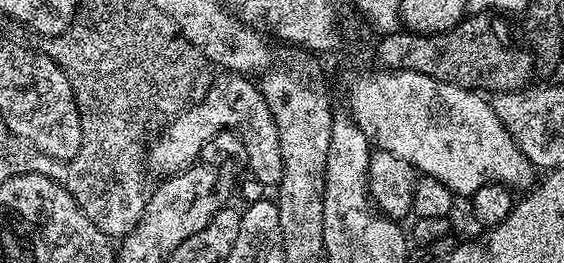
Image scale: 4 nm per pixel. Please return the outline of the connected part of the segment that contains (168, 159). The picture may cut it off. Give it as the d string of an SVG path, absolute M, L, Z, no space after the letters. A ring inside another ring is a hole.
M221 73L213 81L211 88L206 92L206 96L197 106L192 106L182 114L177 114L175 118L167 123L168 126L160 134L160 139L156 143L149 145L146 150L146 166L159 176L171 176L181 174L189 166L199 159L200 149L220 130L233 130L240 135L242 144L248 153L247 165L252 166L252 174L264 186L279 187L284 173L282 172L282 144L278 140L278 124L274 124L274 116L262 96L259 85L251 77L243 74Z

